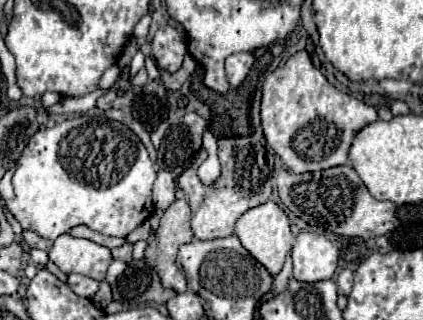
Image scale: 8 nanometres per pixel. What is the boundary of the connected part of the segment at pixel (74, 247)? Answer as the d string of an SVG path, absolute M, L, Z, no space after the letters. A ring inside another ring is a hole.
M67 233L55 239L53 249L49 251L49 259L63 273L79 273L97 281L105 279L107 267L113 261L107 247L101 247L89 239L69 237Z

